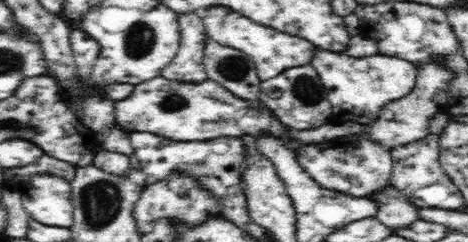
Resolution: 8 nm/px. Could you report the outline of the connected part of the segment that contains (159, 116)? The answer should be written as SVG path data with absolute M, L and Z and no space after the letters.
M155 77L134 87L127 99L115 103L117 123L125 131L153 133L173 141L210 141L214 138L242 138L251 135L257 139L261 133L279 137L289 149L303 149L303 144L291 139L288 128L277 119L262 102L252 103L236 97L219 83L207 79L201 83L185 83Z

